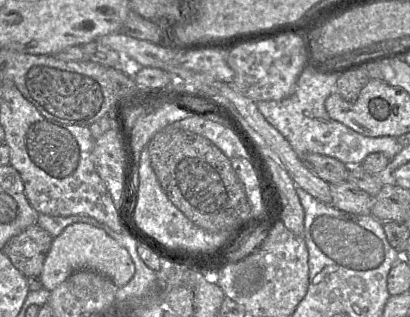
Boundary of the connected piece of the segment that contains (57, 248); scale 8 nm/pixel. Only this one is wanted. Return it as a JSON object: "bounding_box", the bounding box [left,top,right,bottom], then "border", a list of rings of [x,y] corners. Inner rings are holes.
{"bounding_box":[40,222,135,291],"border":[[[77,222],[68,225],[60,235],[52,239],[40,279],[43,287],[52,291],[73,272],[80,269],[94,270],[110,279],[118,288],[126,285],[135,273],[134,263],[124,247],[104,230],[87,223]]]}

